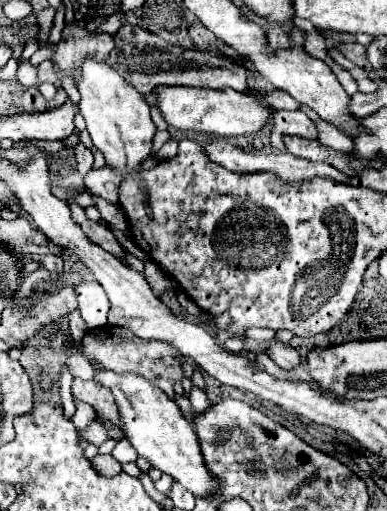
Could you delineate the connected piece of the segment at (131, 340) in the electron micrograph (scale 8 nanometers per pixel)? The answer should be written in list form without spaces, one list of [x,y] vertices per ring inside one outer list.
[[[103,326],[97,330],[89,330],[87,336],[83,338],[83,352],[91,358],[95,358],[101,366],[113,370],[113,372],[135,372],[145,376],[149,382],[153,382],[157,388],[163,388],[169,398],[173,398],[175,390],[173,384],[183,380],[183,370],[181,370],[181,360],[177,356],[171,356],[173,346],[167,342],[145,342],[143,338],[137,338],[131,330],[125,330],[121,326]]]

